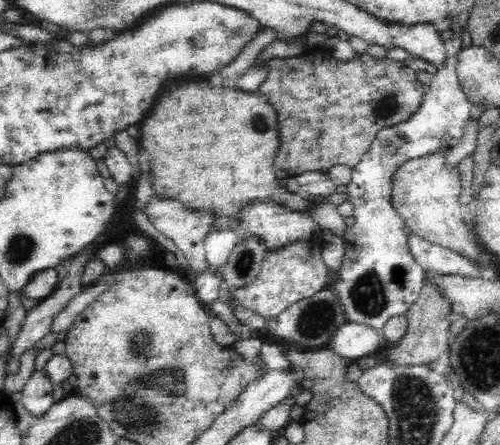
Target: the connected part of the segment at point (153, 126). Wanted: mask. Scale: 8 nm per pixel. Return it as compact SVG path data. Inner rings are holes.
M203 78L172 84L162 91L159 99L141 125L140 145L144 149L149 176L155 194L164 199L182 201L193 210L214 210L218 217L239 216L248 203L264 200L297 212L306 212L311 208L311 201L301 193L288 192L280 186L274 175L274 157L280 145L279 127L277 127L276 110L258 91L247 92L226 86L210 86Z

